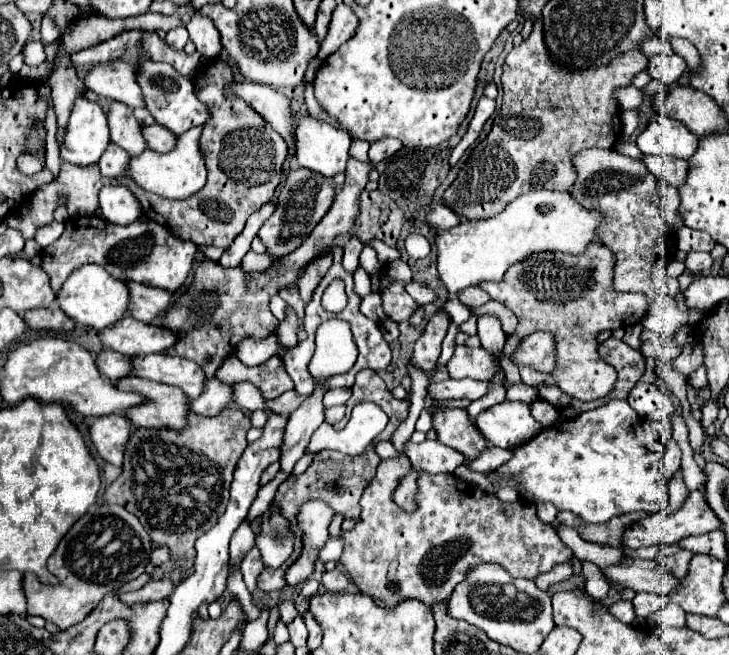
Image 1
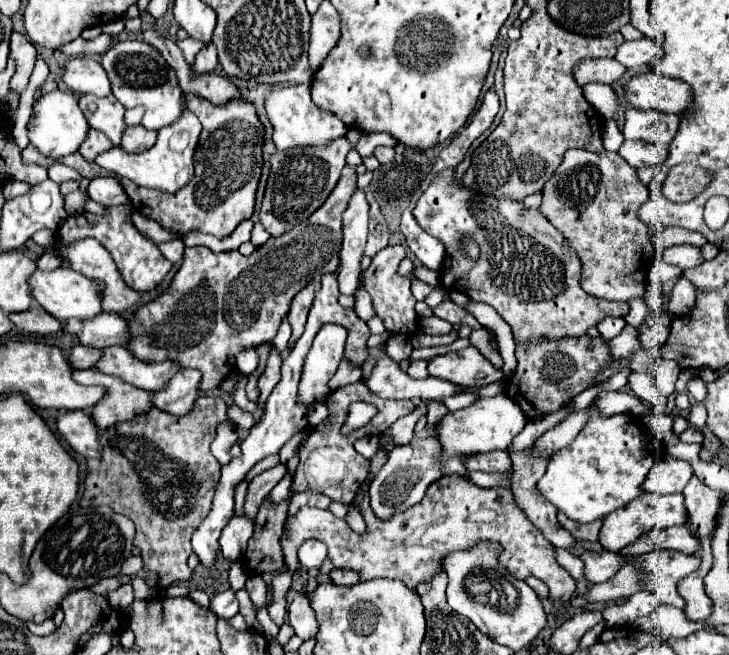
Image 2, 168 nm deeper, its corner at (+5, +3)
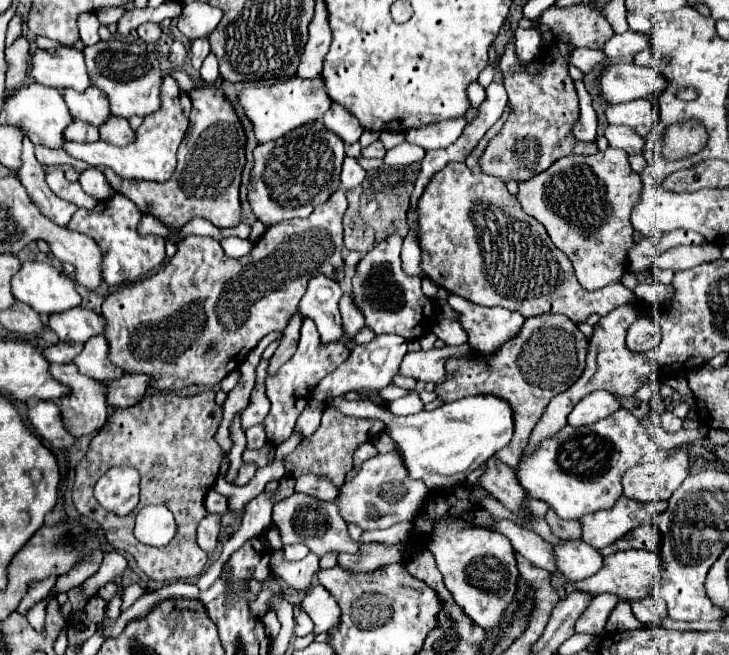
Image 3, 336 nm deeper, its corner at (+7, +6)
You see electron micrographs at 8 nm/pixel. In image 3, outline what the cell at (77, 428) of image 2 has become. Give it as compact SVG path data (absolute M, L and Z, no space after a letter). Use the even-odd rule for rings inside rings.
M39 400L35 406L27 412L29 424L35 428L35 432L47 440L55 448L71 448L75 444L75 438L65 432L59 416L59 406L49 400Z

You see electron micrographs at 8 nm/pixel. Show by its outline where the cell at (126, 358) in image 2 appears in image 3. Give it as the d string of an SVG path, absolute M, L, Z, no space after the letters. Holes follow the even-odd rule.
M97 336L97 338L89 338L89 342L83 344L81 354L77 354L77 358L73 358L73 364L77 366L77 370L81 370L81 374L93 378L93 380L113 380L113 378L121 378L123 372L117 370L117 366L111 364L111 360L107 358L107 340L105 336Z

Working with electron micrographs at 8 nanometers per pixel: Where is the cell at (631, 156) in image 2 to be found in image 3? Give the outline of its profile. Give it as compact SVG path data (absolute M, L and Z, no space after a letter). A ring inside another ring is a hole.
M609 124L605 128L605 134L603 134L609 142L611 148L621 148L625 150L627 154L641 154L643 152L643 138L637 136L633 130L629 130L629 126L613 126Z

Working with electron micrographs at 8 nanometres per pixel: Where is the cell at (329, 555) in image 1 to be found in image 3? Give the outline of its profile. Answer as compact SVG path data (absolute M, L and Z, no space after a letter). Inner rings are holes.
M296 543L293 546L283 546L283 558L285 560L301 560L309 554L309 548L303 543Z

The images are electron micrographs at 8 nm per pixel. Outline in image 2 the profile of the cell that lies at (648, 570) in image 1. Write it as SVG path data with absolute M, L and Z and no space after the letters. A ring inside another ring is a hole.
M583 551L581 559L585 563L585 579L591 583L609 581L627 563L627 557L611 551L605 551L605 553Z

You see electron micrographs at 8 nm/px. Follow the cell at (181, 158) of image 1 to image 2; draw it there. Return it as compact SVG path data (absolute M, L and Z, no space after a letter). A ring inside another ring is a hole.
M185 109L183 117L177 123L159 129L157 143L151 149L147 149L143 153L127 153L121 147L113 147L107 153L101 153L95 159L95 163L99 167L119 175L119 177L131 179L139 187L149 187L149 189L159 189L159 191L165 191L165 193L175 193L183 185L187 185L187 181L191 181L191 177L195 175L193 155L195 155L195 147L197 147L197 141L199 141L199 133L201 133L199 119L191 111ZM157 185L169 185L169 187L157 187Z

